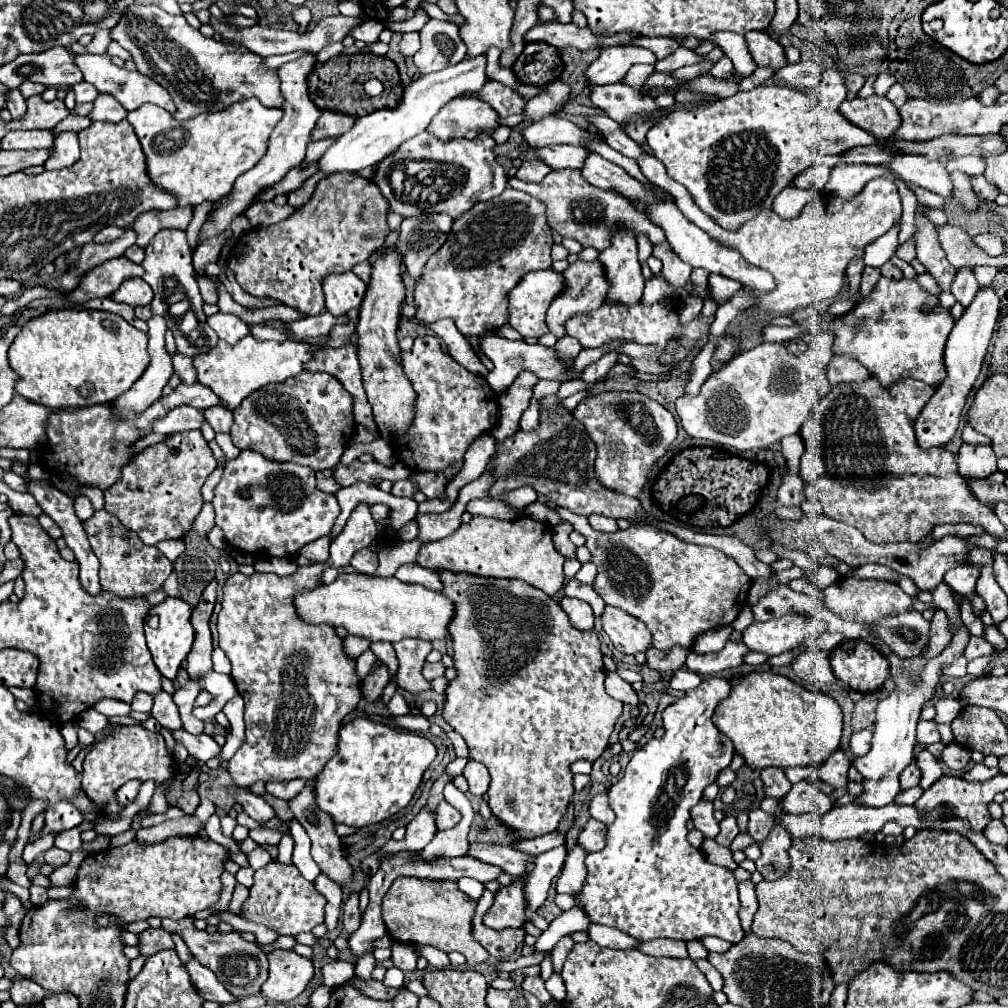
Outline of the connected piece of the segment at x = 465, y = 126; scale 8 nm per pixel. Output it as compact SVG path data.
M462 96L442 106L442 110L432 118L426 132L442 142L448 142L450 138L464 138L470 130L492 136L498 126L500 118L496 110L488 106L488 102L482 102L474 96Z

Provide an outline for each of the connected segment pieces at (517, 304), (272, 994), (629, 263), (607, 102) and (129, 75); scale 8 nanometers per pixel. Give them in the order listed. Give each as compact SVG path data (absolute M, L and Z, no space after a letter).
M538 270L528 272L512 290L510 290L510 318L508 324L512 324L522 338L540 338L548 332L546 324L546 312L554 298L558 298L566 290L566 282L560 272L556 270Z
M274 950L268 954L270 976L262 986L262 996L270 1002L288 1002L298 998L314 978L314 964L292 950Z
M618 230L610 240L610 248L600 252L600 262L606 268L610 290L606 300L634 304L642 298L644 276L638 262L636 238L630 230Z
M616 82L614 86L592 86L590 100L620 126L630 114L650 114L650 110L658 110L652 94L644 94L624 82Z
M76 54L76 56L74 56L74 64L80 68L80 72L82 72L82 76L84 76L84 82L94 84L100 94L110 94L110 96L114 96L128 112L140 108L140 106L146 104L146 102L156 104L156 106L160 106L160 108L164 108L164 110L168 110L168 112L174 110L174 102L172 102L170 94L168 94L162 86L158 86L158 82L154 82L152 78L146 78L146 76L140 74L138 70L128 72L126 68L114 66L108 54L100 54L100 56L96 56L96 54Z

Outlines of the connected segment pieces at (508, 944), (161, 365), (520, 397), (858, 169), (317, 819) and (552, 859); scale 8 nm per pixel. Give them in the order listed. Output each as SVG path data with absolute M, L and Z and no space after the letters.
M482 898L482 902L478 902L476 912L474 912L474 936L478 936L480 944L488 950L490 956L506 958L506 956L510 956L524 942L526 932L522 928L507 928L502 931L486 928L482 924L482 916L490 908L490 904L492 904L492 898Z
M152 316L148 320L148 336L150 336L148 354L152 358L150 366L128 392L124 392L120 398L112 402L114 414L122 414L122 418L128 420L138 418L138 414L142 414L152 402L156 402L162 396L162 388L174 374L172 356L166 352L164 344L166 320L162 316Z
M522 372L520 378L514 380L514 384L508 388L508 392L504 396L500 396L500 422L492 430L496 444L506 440L510 434L514 434L520 428L518 422L522 418L522 412L530 404L532 388L536 382L538 382L536 376Z
M840 164L832 168L832 178L828 180L824 192L838 198L854 198L866 186L866 182L886 174L896 176L882 164Z
M310 780L302 790L300 794L296 794L290 802L288 802L294 818L304 826L304 830L308 832L310 840L312 840L312 858L314 862L320 866L320 870L332 878L334 882L338 884L350 884L352 882L352 866L346 862L346 854L342 850L342 842L340 842L340 836L336 834L334 830L334 820L318 810L318 806L314 806L314 780Z
M566 846L552 848L534 858L534 868L526 876L526 888L524 888L528 914L536 912L544 904L552 878L556 878L564 866L564 858L566 858Z

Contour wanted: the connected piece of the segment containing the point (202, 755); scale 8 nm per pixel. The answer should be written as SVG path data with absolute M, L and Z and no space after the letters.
M172 730L172 734L174 734L174 740L176 740L176 742L184 744L186 750L188 750L190 754L194 754L194 756L196 756L198 760L202 760L202 762L208 762L210 758L218 758L218 756L220 756L220 746L218 746L218 744L214 742L214 738L208 736L208 734L192 736L192 734L184 732L184 730Z

